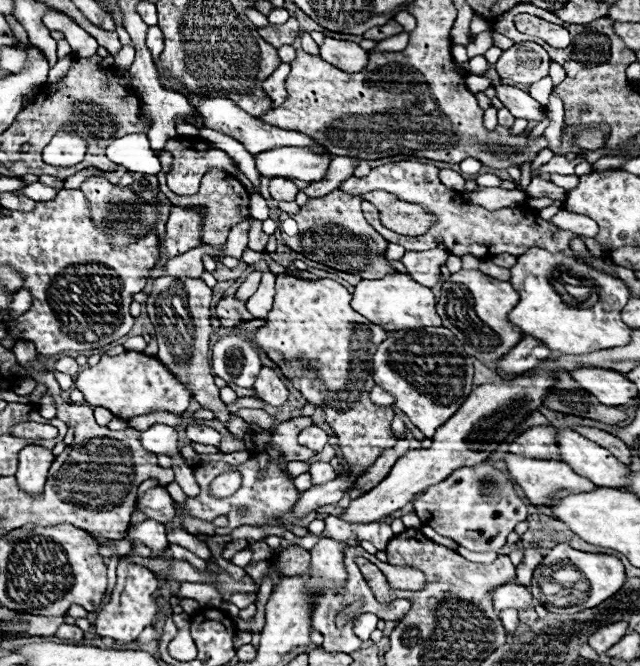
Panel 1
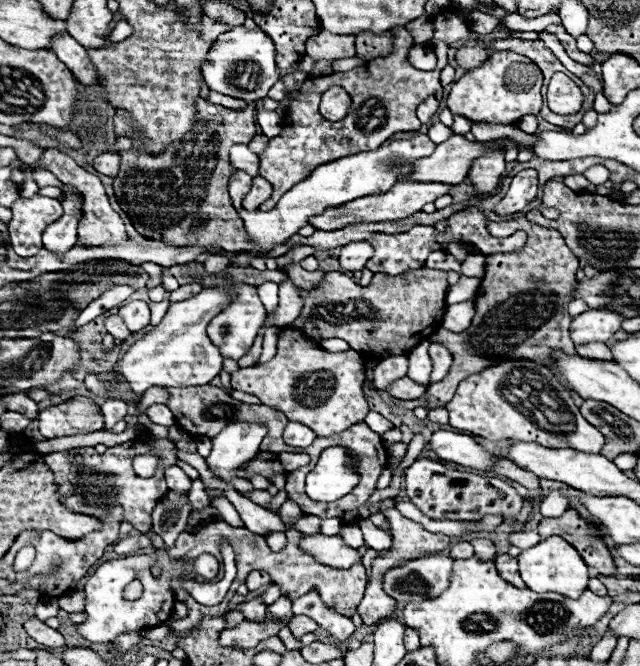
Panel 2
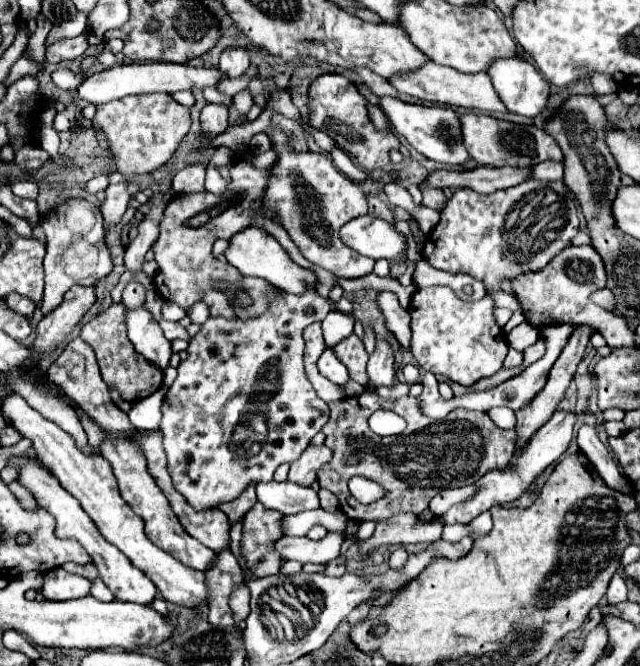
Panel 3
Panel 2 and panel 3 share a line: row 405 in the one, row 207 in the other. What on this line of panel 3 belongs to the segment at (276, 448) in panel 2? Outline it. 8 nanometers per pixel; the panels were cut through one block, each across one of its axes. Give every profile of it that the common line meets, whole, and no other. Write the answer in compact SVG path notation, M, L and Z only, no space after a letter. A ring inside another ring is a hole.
M246 158L236 160L236 164L230 170L232 182L228 184L226 194L216 196L210 192L200 194L176 194L170 204L166 206L166 212L160 220L160 234L158 240L152 244L154 260L158 262L160 270L154 276L156 290L176 302L180 308L188 310L192 304L200 302L204 292L214 290L212 282L222 280L226 284L236 284L244 276L232 268L226 262L218 262L210 256L212 244L218 238L232 238L236 232L244 230L250 224L250 204L252 208L258 208L264 216L272 216L262 206L262 194L268 180L268 170L254 170L246 162Z

